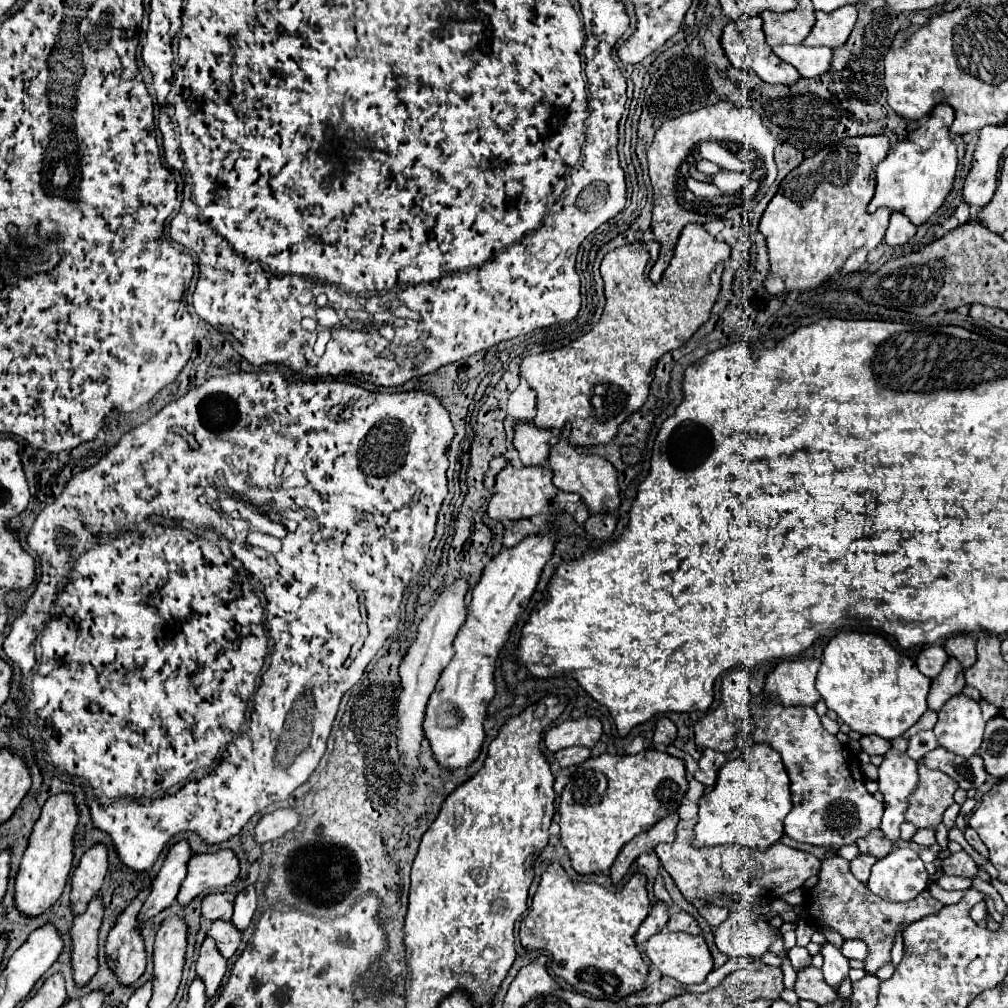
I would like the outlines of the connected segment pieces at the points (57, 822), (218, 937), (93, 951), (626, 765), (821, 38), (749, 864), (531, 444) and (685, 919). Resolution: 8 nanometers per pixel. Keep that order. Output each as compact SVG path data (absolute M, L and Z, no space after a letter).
M60 792L46 800L42 814L28 840L28 848L16 876L16 908L26 916L38 916L48 910L62 894L74 860L74 834L78 826L78 806L72 792Z
M216 920L212 924L212 928L208 930L208 936L212 936L218 942L218 950L222 950L222 954L226 954L226 958L230 958L236 948L242 942L242 930L238 930L232 920Z
M102 896L90 900L90 906L84 914L74 918L72 936L72 966L74 980L78 986L86 984L98 970L98 932L104 920L104 902Z
M642 750L636 756L610 756L610 754L600 754L596 758L592 756L588 762L580 764L574 770L570 782L566 784L560 796L560 808L558 808L560 842L570 854L572 868L578 874L608 872L622 846L628 844L640 832L650 830L660 818L674 814L680 808L686 792L688 792L688 778L684 760L674 758L666 752Z
M842 6L834 12L816 12L816 24L804 46L828 46L838 48L846 42L856 22L856 6Z
M680 820L676 826L676 840L670 844L658 844L656 854L674 878L678 890L688 900L706 900L724 896L740 898L782 898L784 894L802 888L802 884L818 876L820 860L808 852L794 850L776 842L766 852L758 852L746 846L714 846L714 848L692 848L696 820Z
M520 422L514 434L514 446L520 452L524 466L544 466L548 462L548 450L558 442L550 430L536 428L530 422Z
M680 910L680 912L674 912L670 916L670 920L666 924L666 930L670 930L670 932L690 932L690 934L698 934L700 932L700 924L698 924L698 920L692 914Z

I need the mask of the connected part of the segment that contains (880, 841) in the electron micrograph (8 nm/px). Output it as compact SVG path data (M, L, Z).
M874 830L874 834L868 834L866 838L860 838L856 842L856 846L858 846L858 850L862 854L872 854L876 858L884 858L884 856L888 856L894 850L896 842L888 840L882 830Z

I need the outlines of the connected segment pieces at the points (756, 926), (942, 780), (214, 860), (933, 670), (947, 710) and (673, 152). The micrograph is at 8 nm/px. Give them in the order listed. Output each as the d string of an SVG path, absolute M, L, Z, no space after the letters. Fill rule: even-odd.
M728 904L728 908L732 914L714 932L718 950L728 958L762 958L778 938L776 930L768 922L753 921L753 909L738 909L734 904Z
M918 768L920 784L910 796L910 810L906 810L906 822L914 822L918 828L934 828L942 820L946 808L954 802L958 782L940 770Z
M216 850L206 854L194 854L190 858L188 876L180 886L178 904L186 906L194 896L208 888L230 886L240 872L240 860L234 850Z
M930 646L922 650L916 658L918 670L928 678L936 678L942 672L946 662L948 662L948 654L942 650L942 646Z
M960 694L950 698L938 712L934 734L942 748L962 758L970 758L980 750L984 726L980 704Z
M718 102L714 106L704 106L696 112L688 112L682 114L674 120L664 122L656 136L654 142L648 148L648 170L650 170L650 180L652 180L652 188L654 188L654 208L652 208L652 232L654 232L654 240L660 242L660 258L654 264L654 268L650 270L650 280L654 284L660 282L662 272L666 270L674 246L678 242L678 236L682 232L682 228L690 222L698 222L698 224L706 224L710 222L710 214L702 216L700 210L700 200L694 198L694 194L686 188L680 188L678 182L678 172L680 172L680 164L686 160L688 152L706 140L714 140L714 142L740 142L746 144L750 148L756 150L756 154L762 158L762 162L772 162L772 152L776 148L776 140L770 134L770 130L762 124L760 114L752 108L740 108L728 102Z

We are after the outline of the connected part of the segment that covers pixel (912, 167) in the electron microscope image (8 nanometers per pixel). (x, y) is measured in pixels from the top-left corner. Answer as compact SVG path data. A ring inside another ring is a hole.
M940 104L928 118L930 120L926 124L916 128L898 146L894 146L876 168L876 194L868 204L868 212L876 212L878 208L902 212L890 216L890 226L884 236L884 242L888 246L906 244L916 234L916 226L922 226L932 214L940 210L956 178L958 156L956 146L948 136L950 124L954 120L954 110L948 104Z

